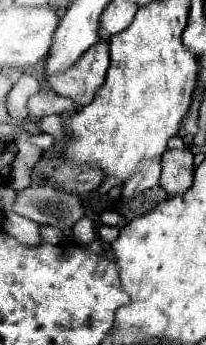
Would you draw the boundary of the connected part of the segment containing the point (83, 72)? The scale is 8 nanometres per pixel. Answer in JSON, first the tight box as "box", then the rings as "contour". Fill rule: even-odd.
{"box":[46,41,108,107],"contour":[[[108,41],[92,45],[70,69],[46,77],[48,85],[62,97],[70,97],[78,107],[90,103],[102,87],[108,71]]]}

